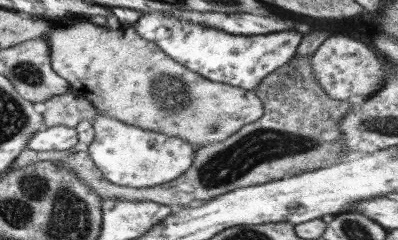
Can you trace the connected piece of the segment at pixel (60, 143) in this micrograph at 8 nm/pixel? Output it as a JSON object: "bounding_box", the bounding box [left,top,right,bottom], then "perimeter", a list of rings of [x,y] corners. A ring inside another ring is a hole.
{"bounding_box":[25,125,78,152],"perimeter":[[[55,125],[46,127],[44,130],[39,129],[37,133],[33,133],[27,139],[25,149],[35,152],[45,152],[45,150],[67,150],[78,145],[76,129],[63,125]]]}

